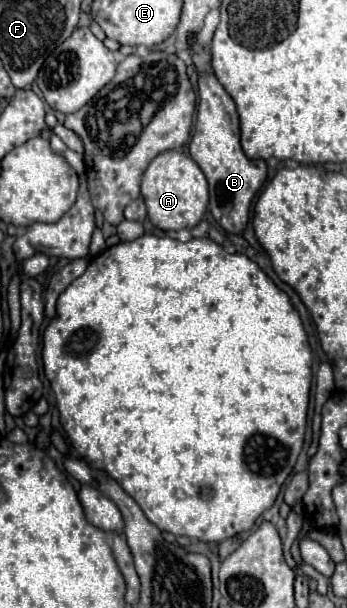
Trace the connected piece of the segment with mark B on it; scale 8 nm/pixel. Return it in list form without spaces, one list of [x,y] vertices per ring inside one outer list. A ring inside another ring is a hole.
[[[200,77],[200,105],[196,115],[196,131],[190,141],[190,155],[204,171],[210,185],[210,211],[216,223],[232,235],[244,233],[254,195],[266,179],[266,161],[248,159],[240,147],[240,123],[232,97],[216,81],[216,77]]]

